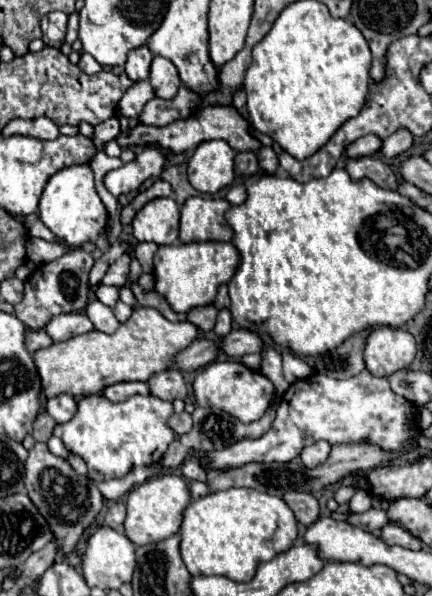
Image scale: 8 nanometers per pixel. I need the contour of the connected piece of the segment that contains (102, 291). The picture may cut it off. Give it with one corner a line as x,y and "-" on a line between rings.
98,286
96,288
96,298
106,304
108,308
114,308
114,304
120,300
120,290
116,286

